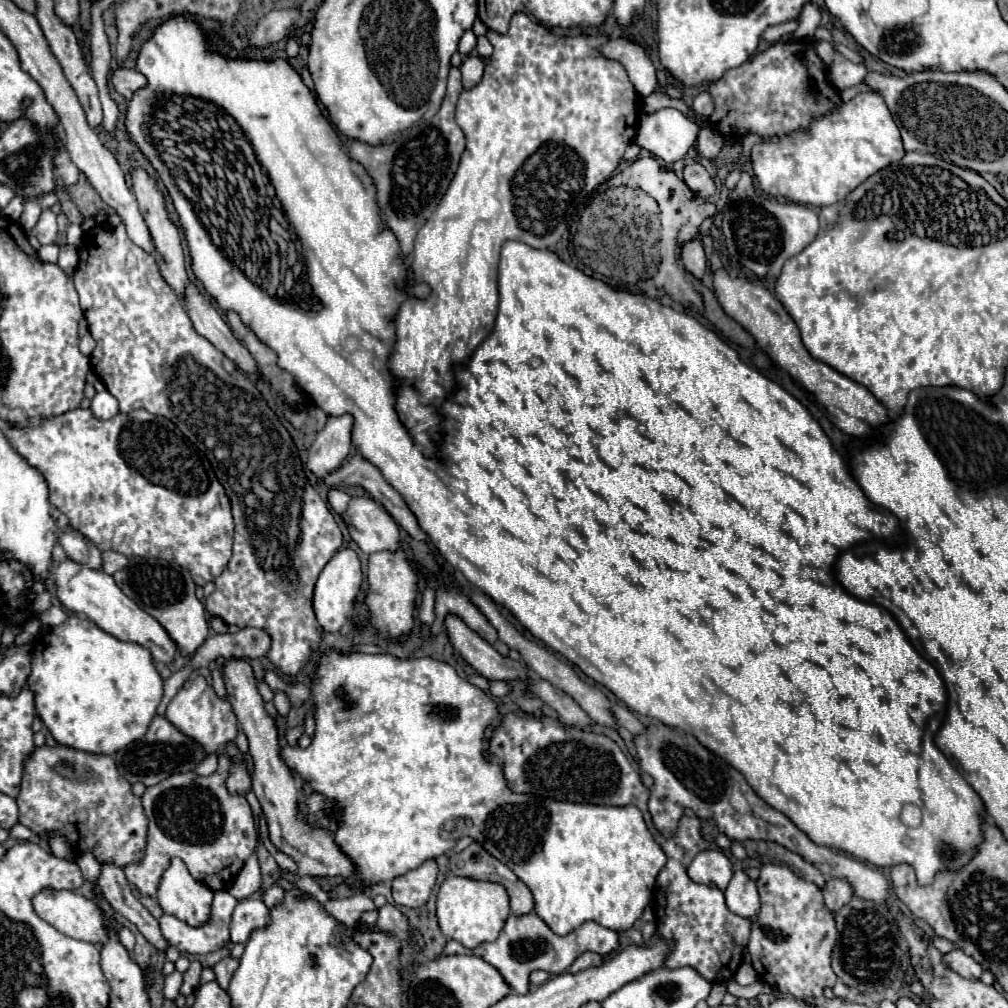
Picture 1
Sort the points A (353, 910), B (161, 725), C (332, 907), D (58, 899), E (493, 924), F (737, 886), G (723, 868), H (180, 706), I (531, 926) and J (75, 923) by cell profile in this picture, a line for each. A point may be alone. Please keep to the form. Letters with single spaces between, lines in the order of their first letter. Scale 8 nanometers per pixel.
A C
B
D J
E
F
G
H
I

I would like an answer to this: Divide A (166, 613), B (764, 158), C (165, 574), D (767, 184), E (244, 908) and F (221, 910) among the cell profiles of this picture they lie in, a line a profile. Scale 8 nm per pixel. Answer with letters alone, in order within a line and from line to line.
A C
B D
E
F

